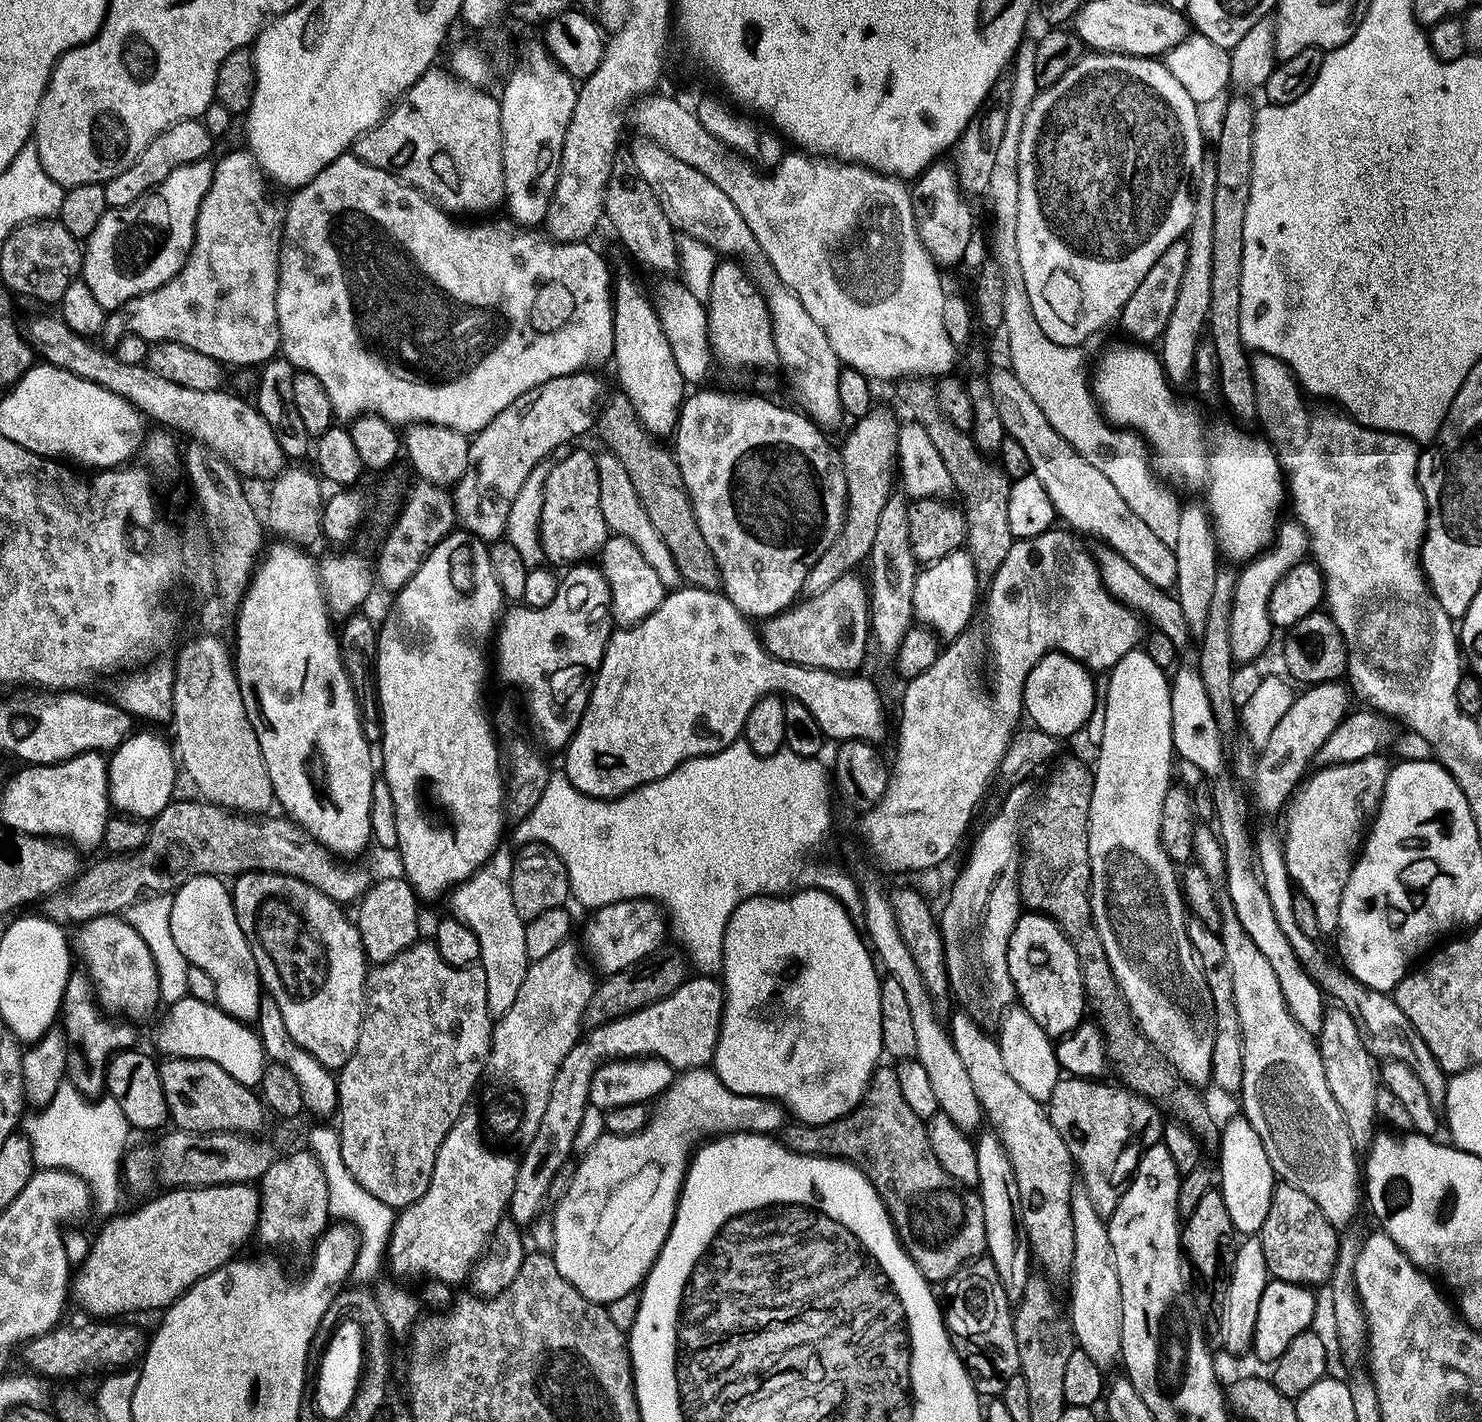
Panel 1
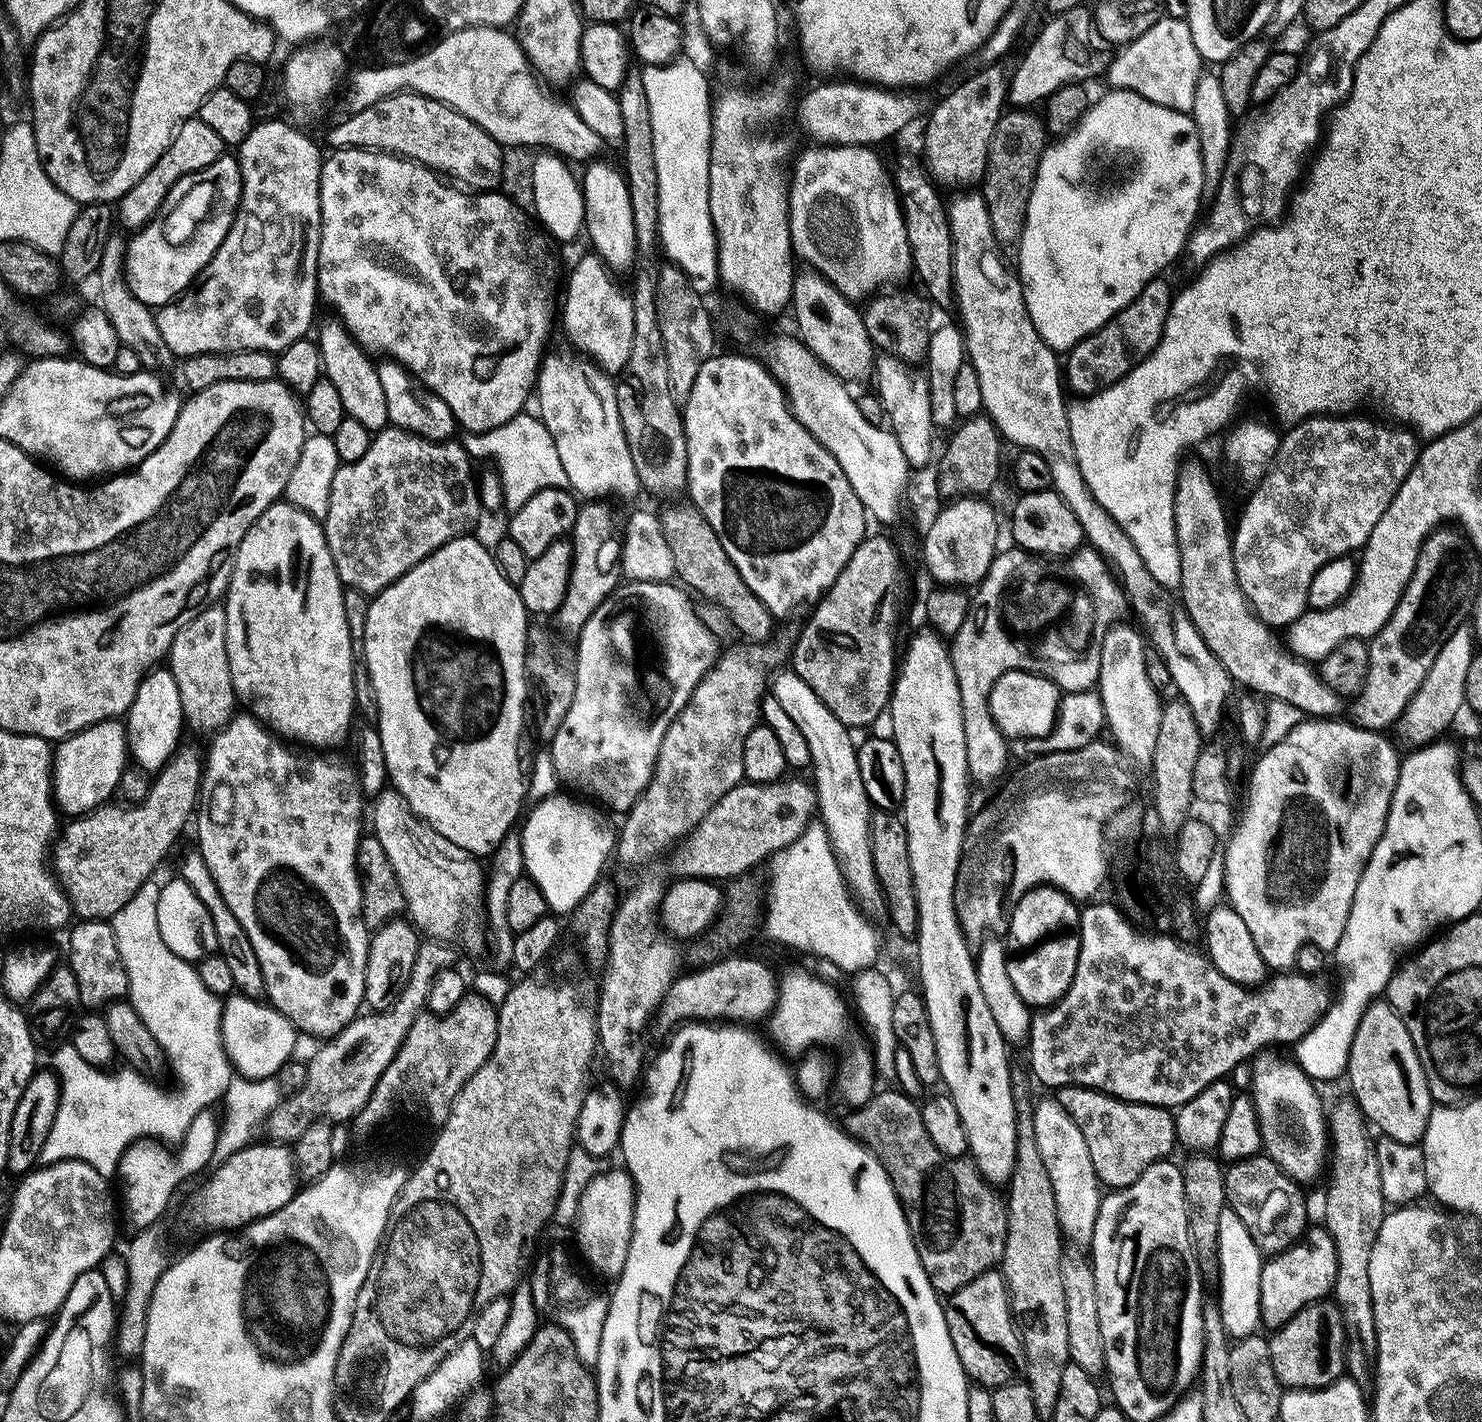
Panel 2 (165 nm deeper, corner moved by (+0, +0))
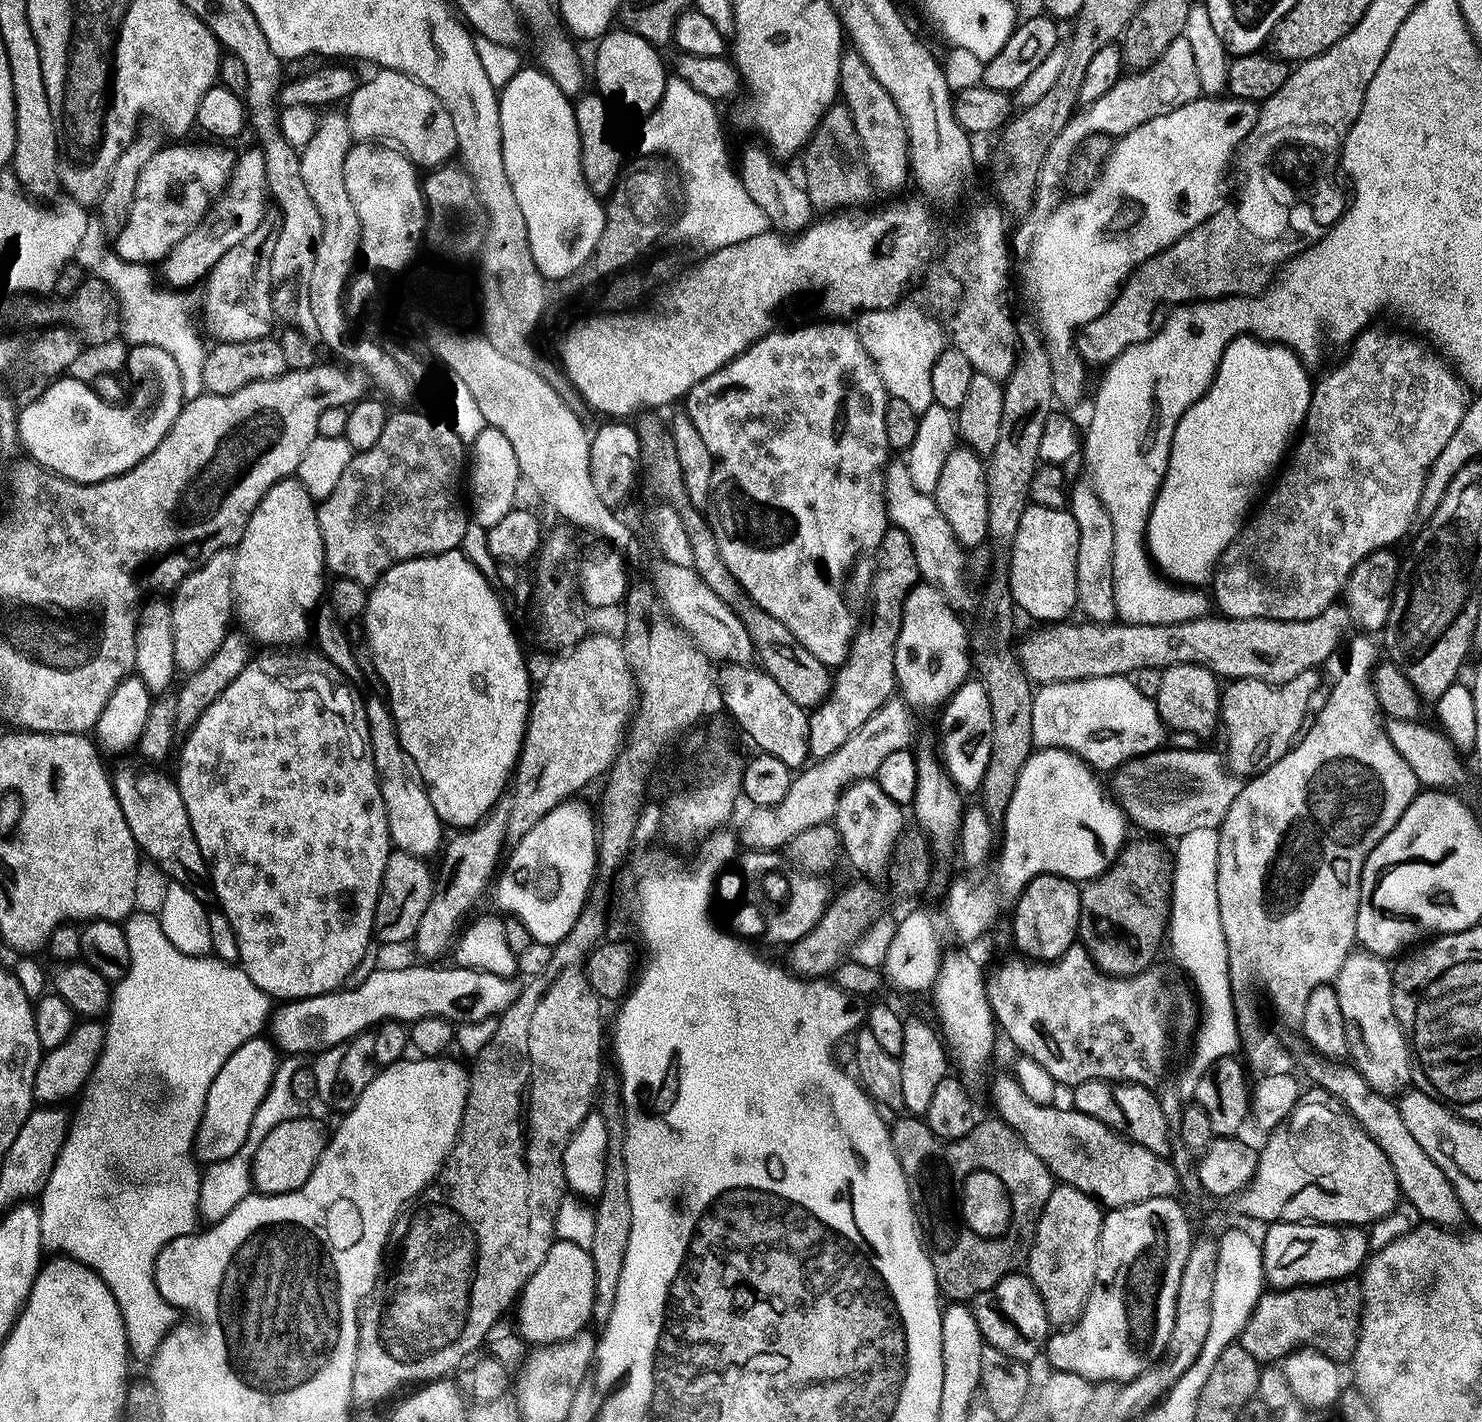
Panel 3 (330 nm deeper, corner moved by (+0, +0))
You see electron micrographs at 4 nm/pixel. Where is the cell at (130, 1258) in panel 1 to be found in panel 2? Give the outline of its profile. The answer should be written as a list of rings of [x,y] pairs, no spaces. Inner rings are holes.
[[[252,1142],[228,1158],[220,1168],[211,1171],[212,1177],[192,1196],[192,1224],[194,1227],[205,1228],[203,1231],[208,1234],[245,1228],[250,1222],[274,1214],[274,1210],[282,1210],[282,1206],[286,1206],[286,1202],[290,1202],[296,1197],[298,1173],[293,1149],[287,1144],[267,1143]]]

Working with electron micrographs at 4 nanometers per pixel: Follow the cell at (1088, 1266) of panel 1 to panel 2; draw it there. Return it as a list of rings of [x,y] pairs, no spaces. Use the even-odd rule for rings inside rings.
[[[1055,1098],[1038,1101],[1036,1108],[1031,1109],[1031,1114],[1034,1137],[1037,1138],[1039,1153],[1050,1176],[1054,1201],[1057,1202],[1060,1231],[1069,1241],[1072,1239],[1076,1244],[1091,1245],[1094,1222],[1098,1218],[1102,1199],[1102,1185],[1096,1176],[1094,1162],[1090,1162],[1086,1138],[1082,1138],[1082,1130],[1078,1130],[1074,1118],[1070,1118],[1070,1114]]]

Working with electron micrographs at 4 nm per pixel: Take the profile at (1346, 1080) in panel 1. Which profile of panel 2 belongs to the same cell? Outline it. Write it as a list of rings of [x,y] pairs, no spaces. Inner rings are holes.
[[[1347,1098],[1348,1100],[1340,1100],[1336,1104],[1336,1109],[1331,1109],[1330,1112],[1330,1138],[1334,1143],[1331,1153],[1330,1170],[1332,1168],[1332,1182],[1328,1186],[1328,1197],[1324,1200],[1324,1220],[1322,1220],[1323,1227],[1327,1228],[1330,1238],[1334,1238],[1334,1250],[1338,1254],[1338,1270],[1336,1271],[1336,1286],[1334,1289],[1334,1302],[1339,1306],[1340,1312],[1344,1316],[1345,1325],[1350,1329],[1351,1336],[1346,1344],[1346,1372],[1352,1381],[1359,1385],[1364,1390],[1373,1383],[1374,1380],[1374,1353],[1376,1350],[1376,1327],[1374,1326],[1374,1306],[1370,1298],[1370,1250],[1374,1250],[1374,1238],[1378,1238],[1378,1230],[1382,1226],[1384,1217],[1386,1215],[1386,1205],[1384,1202],[1384,1195],[1382,1194],[1382,1174],[1378,1170],[1378,1158],[1376,1157],[1376,1145],[1373,1137],[1368,1137],[1370,1133],[1369,1125],[1364,1119],[1364,1114],[1360,1107],[1356,1104],[1355,1099]]]

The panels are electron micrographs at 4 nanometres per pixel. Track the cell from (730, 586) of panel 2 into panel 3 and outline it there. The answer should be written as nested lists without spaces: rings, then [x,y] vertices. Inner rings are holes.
[[[756,608],[748,614],[743,618],[743,622],[748,628],[759,667],[774,679],[782,692],[798,707],[805,710],[811,710],[821,704],[831,691],[832,674],[829,667],[806,650],[778,618],[767,614],[761,608]]]

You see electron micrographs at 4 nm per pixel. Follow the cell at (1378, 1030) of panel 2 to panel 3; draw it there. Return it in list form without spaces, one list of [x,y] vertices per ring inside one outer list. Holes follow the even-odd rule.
[[[1353,950],[1349,952],[1346,962],[1338,970],[1334,987],[1338,996],[1338,1010],[1342,1012],[1346,1028],[1347,1059],[1350,1061],[1351,1067],[1357,1068],[1362,1074],[1362,1078],[1366,1078],[1366,1082],[1370,1082],[1370,1086],[1382,1093],[1383,1096],[1392,1098],[1403,1093],[1412,1084],[1414,1061],[1409,1053],[1408,1041],[1404,1038],[1404,1032],[1394,1018],[1392,968],[1389,961],[1374,956],[1371,952]]]

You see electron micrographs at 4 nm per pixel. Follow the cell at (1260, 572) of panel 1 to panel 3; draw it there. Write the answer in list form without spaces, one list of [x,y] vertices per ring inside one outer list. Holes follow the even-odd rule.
[[[1372,326],[1361,332],[1347,349],[1348,357],[1337,368],[1330,369],[1320,381],[1317,379],[1313,383],[1308,412],[1304,416],[1304,422],[1295,437],[1294,447],[1282,471],[1275,477],[1276,485],[1275,480],[1271,485],[1272,493],[1259,501],[1258,507],[1247,517],[1244,527],[1232,539],[1231,546],[1221,554],[1220,563],[1216,565],[1210,581],[1210,589],[1212,588],[1211,595],[1214,597],[1215,607],[1217,604],[1221,608],[1217,609],[1225,617],[1234,620],[1238,618],[1309,620],[1322,614],[1322,610],[1337,603],[1338,597],[1343,593],[1344,584],[1350,578],[1352,568],[1358,566],[1372,552],[1396,546],[1394,544],[1403,538],[1412,520],[1417,519],[1416,511],[1422,498],[1422,486],[1426,486],[1426,478],[1434,462],[1438,462],[1438,454],[1442,454],[1442,449],[1446,447],[1446,442],[1450,442],[1454,430],[1458,430],[1458,422],[1462,422],[1462,414],[1466,407],[1466,399],[1464,400],[1466,388],[1460,377],[1442,359],[1439,351],[1433,350],[1423,339],[1407,331],[1387,332],[1384,328],[1376,327]]]

